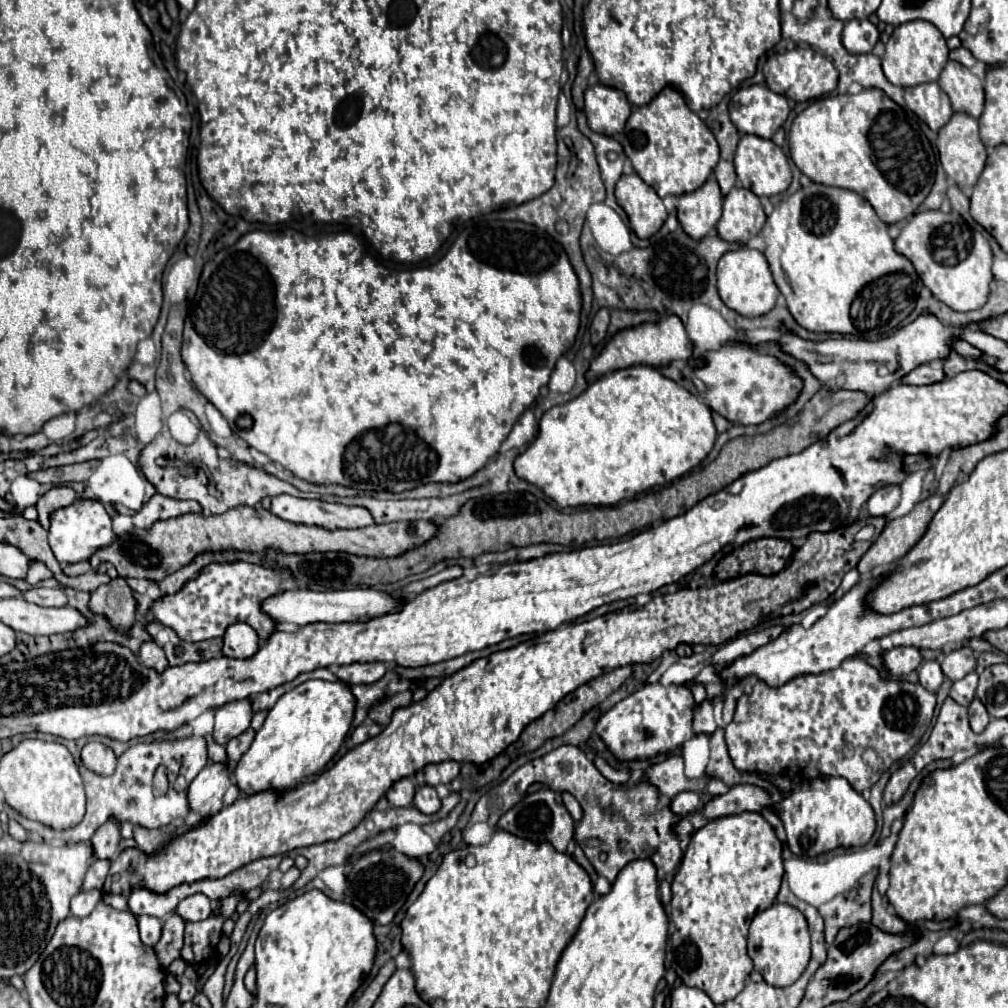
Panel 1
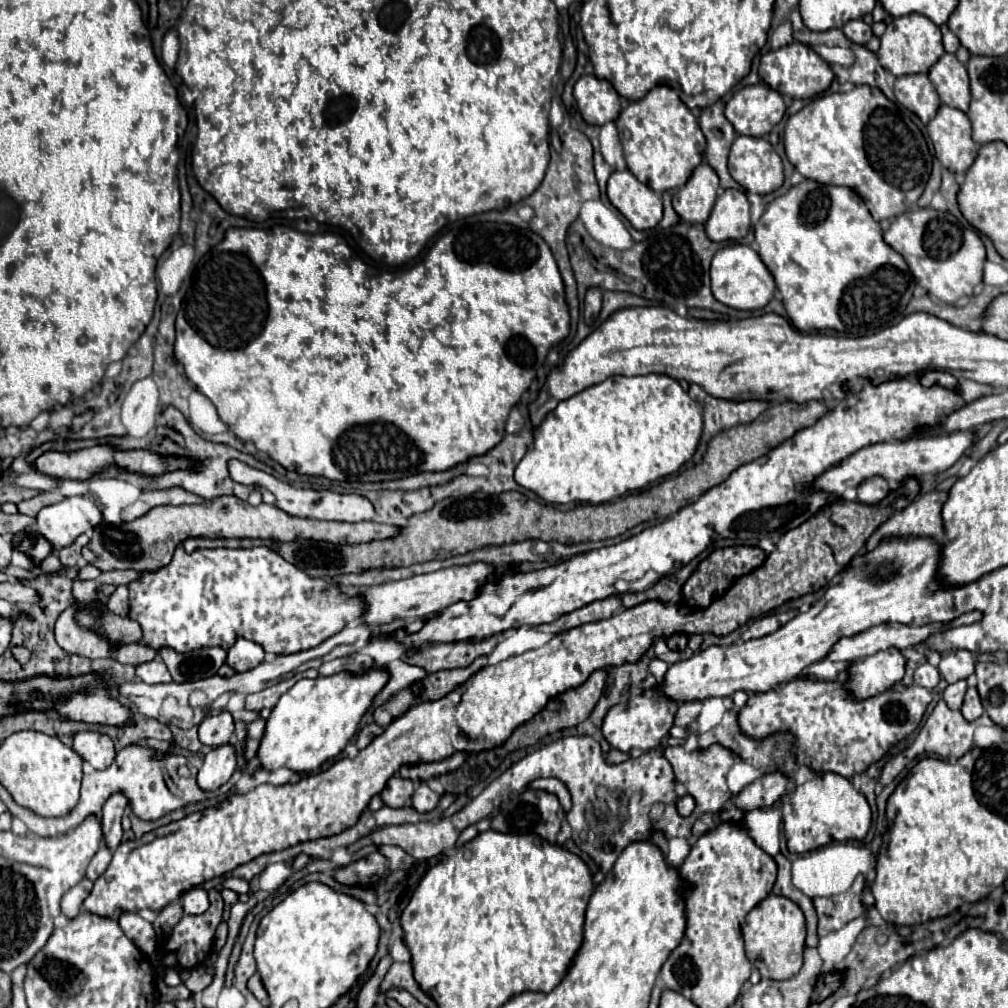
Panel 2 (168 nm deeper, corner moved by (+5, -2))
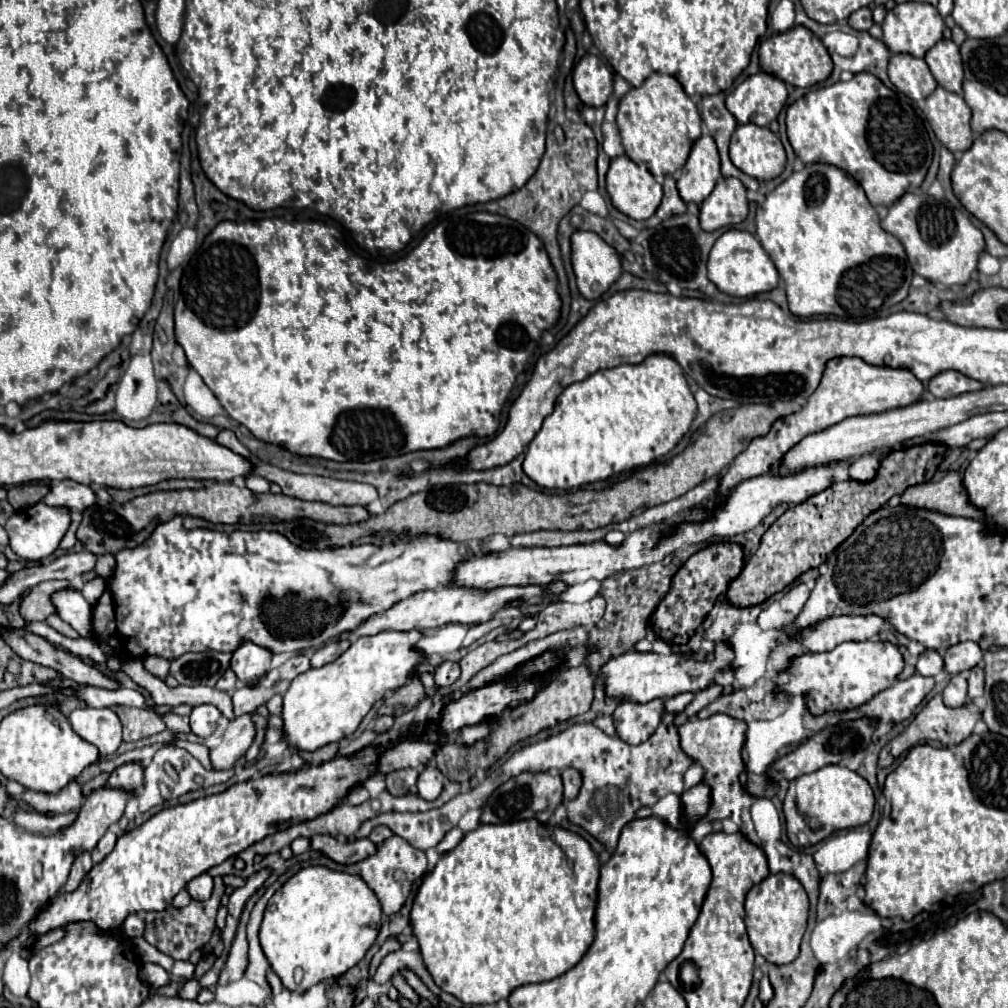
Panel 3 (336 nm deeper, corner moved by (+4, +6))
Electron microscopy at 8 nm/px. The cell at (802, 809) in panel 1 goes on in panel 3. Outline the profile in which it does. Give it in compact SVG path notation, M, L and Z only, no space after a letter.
M826 765L814 773L790 781L784 799L784 817L788 839L794 847L812 847L840 829L852 829L870 821L874 793L864 777L840 765Z

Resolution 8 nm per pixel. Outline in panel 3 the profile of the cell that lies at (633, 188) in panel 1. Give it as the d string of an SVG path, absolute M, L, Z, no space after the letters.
M626 155L612 159L606 189L612 205L630 219L648 219L662 201L662 185L648 169L638 167Z

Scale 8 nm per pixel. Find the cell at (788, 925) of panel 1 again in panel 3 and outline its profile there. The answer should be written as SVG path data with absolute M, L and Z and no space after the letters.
M786 873L766 877L760 885L754 885L746 895L746 931L750 943L758 955L768 963L786 965L798 957L800 941L808 921L808 897L804 887Z

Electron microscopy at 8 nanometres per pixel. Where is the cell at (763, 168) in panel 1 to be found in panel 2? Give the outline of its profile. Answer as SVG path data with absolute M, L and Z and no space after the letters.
M737 135L729 153L731 177L749 193L767 195L783 185L783 163L763 137Z

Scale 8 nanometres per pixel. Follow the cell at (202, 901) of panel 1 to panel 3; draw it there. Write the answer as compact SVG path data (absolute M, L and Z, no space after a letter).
M202 873L198 877L194 877L188 885L186 885L188 893L192 899L196 901L206 901L212 895L212 877L208 873Z

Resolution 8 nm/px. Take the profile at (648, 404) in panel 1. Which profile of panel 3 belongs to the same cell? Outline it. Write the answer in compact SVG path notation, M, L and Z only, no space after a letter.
M656 353L646 357L640 365L618 365L596 371L584 381L568 385L560 393L554 411L544 419L542 429L526 447L522 469L544 489L582 489L596 481L606 481L612 475L646 467L668 455L688 433L696 417L696 409L684 371L670 355Z

